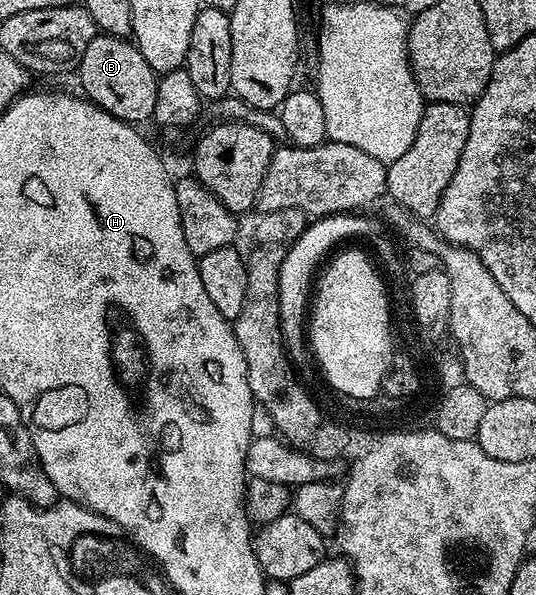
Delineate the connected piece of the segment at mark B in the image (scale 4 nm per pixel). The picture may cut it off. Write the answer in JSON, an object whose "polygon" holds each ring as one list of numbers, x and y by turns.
{"polygon":[[95,34,92,42,88,42,88,50,84,50,84,58,80,58,77,76,82,83,81,91,85,99,91,100,117,120,137,125,138,120,149,121,153,117,159,73,154,72,148,62,144,62,144,54,140,54,138,45,129,39]]}

